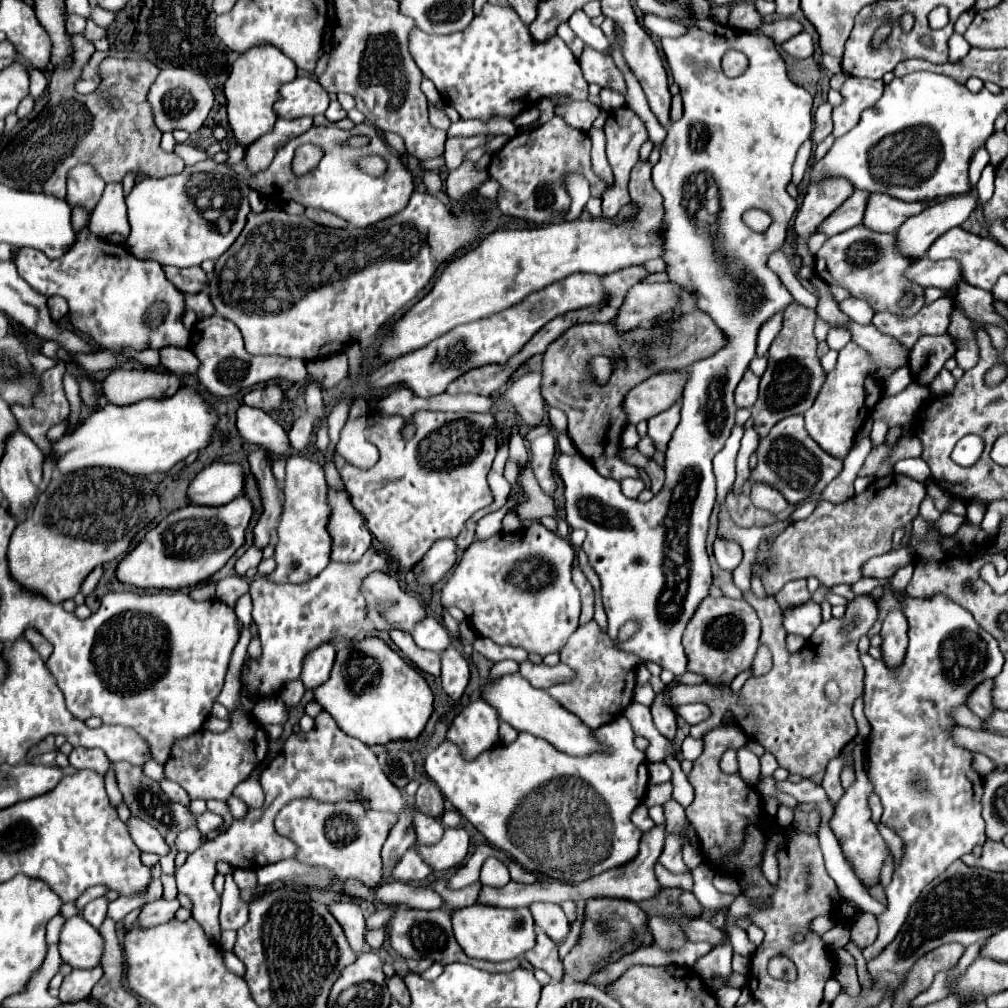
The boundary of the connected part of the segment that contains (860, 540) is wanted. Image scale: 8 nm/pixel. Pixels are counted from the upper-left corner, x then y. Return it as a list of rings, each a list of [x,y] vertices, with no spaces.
[[[891,474],[887,478],[875,478],[869,484],[869,488],[845,500],[843,504],[831,504],[827,500],[821,500],[809,518],[793,522],[771,545],[770,557],[763,563],[761,576],[767,594],[777,594],[789,580],[809,578],[809,576],[817,576],[817,580],[823,586],[853,584],[855,580],[861,578],[861,566],[869,558],[885,554],[893,548],[893,532],[913,522],[923,498],[925,498],[925,484],[903,474]]]

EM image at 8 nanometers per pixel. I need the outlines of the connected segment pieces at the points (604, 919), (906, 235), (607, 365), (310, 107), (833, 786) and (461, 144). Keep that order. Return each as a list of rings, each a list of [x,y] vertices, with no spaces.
[[[595,898],[595,900],[587,900],[587,908],[585,908],[587,920],[581,928],[581,936],[577,946],[565,956],[563,964],[565,964],[565,972],[575,980],[575,982],[583,982],[585,978],[589,978],[589,974],[597,972],[599,966],[597,962],[605,956],[609,956],[613,950],[621,948],[631,934],[641,934],[645,944],[651,944],[651,936],[647,932],[645,926],[645,912],[639,908],[637,902],[631,900],[621,900],[621,898]]]
[[[973,192],[965,194],[965,196],[953,196],[953,198],[947,198],[943,202],[931,202],[929,206],[923,208],[923,212],[919,212],[917,216],[911,216],[897,230],[897,246],[899,246],[901,254],[905,254],[911,260],[921,258],[941,234],[945,234],[947,230],[951,230],[955,226],[961,226],[969,218],[969,214],[975,210],[975,206],[977,206],[977,196]]]
[[[597,356],[591,360],[591,372],[595,374],[595,380],[599,384],[605,384],[609,380],[611,370],[613,370],[613,360],[609,360],[605,356]]]
[[[297,76],[293,82],[279,88],[279,100],[275,104],[277,118],[295,120],[303,116],[325,114],[329,106],[329,94],[321,88],[319,80],[313,76]]]
[[[849,754],[847,758],[845,756],[833,758],[829,762],[827,770],[825,770],[825,778],[823,778],[823,784],[821,784],[833,802],[837,802],[843,796],[843,788],[841,788],[841,770],[843,770],[843,764],[853,764],[853,754]]]
[[[477,134],[477,136],[471,136],[471,138],[461,138],[461,136],[459,138],[447,138],[445,154],[443,154],[447,170],[455,170],[463,162],[463,158],[465,158],[465,154],[469,150],[479,148],[483,144],[487,144],[487,136],[485,134]]]

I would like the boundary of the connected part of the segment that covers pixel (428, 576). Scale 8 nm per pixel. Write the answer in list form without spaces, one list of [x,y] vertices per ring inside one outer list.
[[[437,540],[423,556],[423,572],[417,576],[421,584],[439,582],[455,564],[455,540]]]

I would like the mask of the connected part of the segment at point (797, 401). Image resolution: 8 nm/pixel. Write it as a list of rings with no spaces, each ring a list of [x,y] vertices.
[[[795,300],[785,310],[783,328],[775,336],[775,340],[767,352],[769,366],[761,378],[759,398],[757,398],[755,406],[751,408],[753,428],[757,428],[759,438],[765,438],[779,420],[793,416],[793,414],[803,414],[807,408],[811,408],[815,396],[819,394],[819,390],[825,382],[825,372],[817,358],[817,340],[813,336],[815,320],[817,320],[815,310],[809,310]]]

